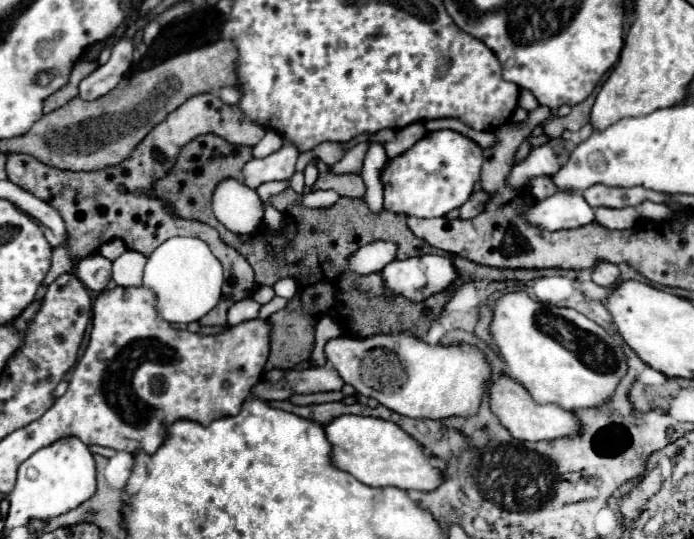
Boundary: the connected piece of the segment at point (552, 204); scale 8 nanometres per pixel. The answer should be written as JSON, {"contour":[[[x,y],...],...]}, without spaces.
{"contour":[[[579,192],[575,194],[555,194],[545,200],[533,200],[527,206],[527,220],[541,228],[563,230],[581,228],[595,220],[591,206],[583,200]]]}

